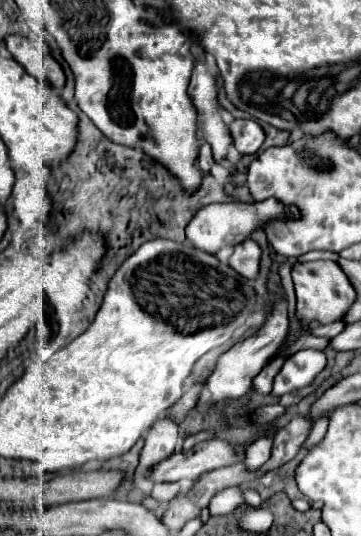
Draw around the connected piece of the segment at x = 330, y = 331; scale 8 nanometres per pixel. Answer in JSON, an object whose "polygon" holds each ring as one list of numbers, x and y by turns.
{"polygon":[[316,320,314,322,310,322,308,324,308,330,312,332,312,334,318,334,318,336,324,336,324,338,334,338,338,332,342,332,344,330,344,322,340,320,340,322,334,322,334,324,316,324]]}

